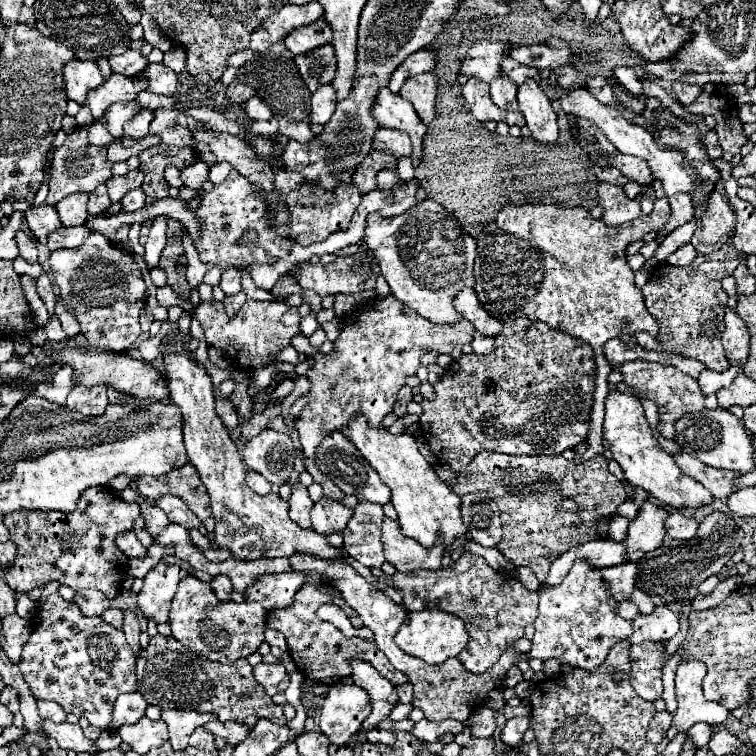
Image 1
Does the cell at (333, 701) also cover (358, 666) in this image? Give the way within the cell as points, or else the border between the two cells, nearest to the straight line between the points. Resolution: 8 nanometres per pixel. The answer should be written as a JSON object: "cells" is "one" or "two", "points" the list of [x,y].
{"cells":"two","points":[[354,684],[360,686],[360,688],[363,688],[368,693],[371,704],[370,715],[364,720],[361,729]]}

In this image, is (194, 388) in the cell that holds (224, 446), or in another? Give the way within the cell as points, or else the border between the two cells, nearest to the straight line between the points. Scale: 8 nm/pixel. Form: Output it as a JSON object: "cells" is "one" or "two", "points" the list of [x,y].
{"cells":"one","points":[[215,443],[202,407]]}

